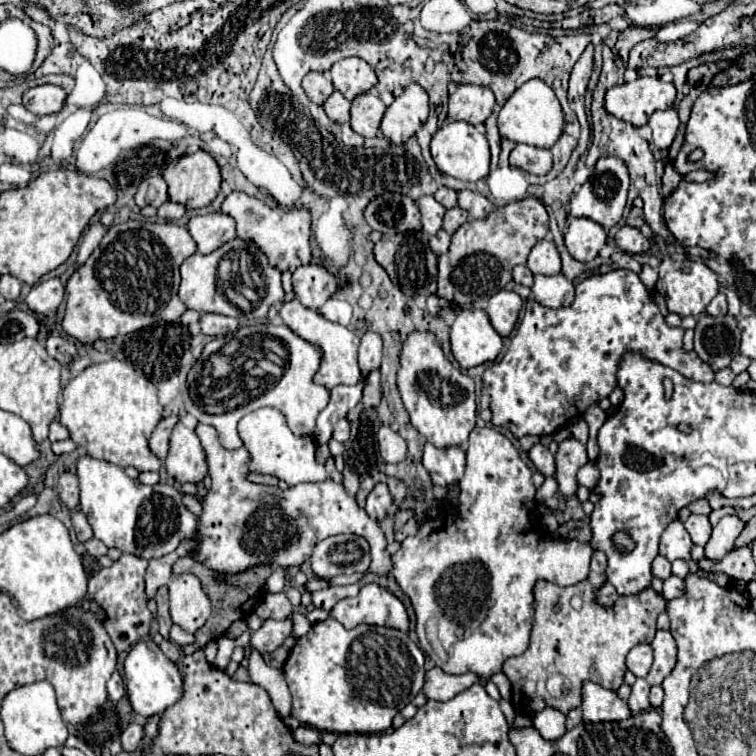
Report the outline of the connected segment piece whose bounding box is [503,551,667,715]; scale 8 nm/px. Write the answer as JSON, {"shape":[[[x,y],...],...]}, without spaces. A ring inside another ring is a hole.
{"shape":[[[594,551],[589,577],[577,585],[571,587],[559,587],[549,581],[537,581],[533,589],[533,627],[531,627],[531,639],[529,647],[523,655],[511,657],[503,663],[503,673],[509,677],[513,687],[513,707],[521,715],[531,715],[547,705],[559,709],[561,713],[569,713],[571,709],[581,705],[581,683],[583,681],[595,681],[607,689],[617,691],[623,683],[623,675],[627,671],[625,657],[631,651],[631,647],[639,643],[651,643],[655,637],[655,623],[661,611],[667,609],[667,599],[661,593],[655,593],[653,587],[645,587],[643,591],[635,595],[621,595],[611,607],[603,607],[595,601],[595,591],[601,589],[607,583],[607,555],[603,551]],[[553,675],[561,675],[565,681],[565,691],[561,691],[557,697],[549,693],[547,681]]]}

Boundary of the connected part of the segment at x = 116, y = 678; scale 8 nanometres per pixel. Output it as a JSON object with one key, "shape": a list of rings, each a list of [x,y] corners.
{"shape":[[[115,671],[111,675],[111,679],[107,681],[107,693],[109,693],[109,699],[111,701],[119,701],[123,695],[125,695],[125,685],[121,681],[121,675]]]}

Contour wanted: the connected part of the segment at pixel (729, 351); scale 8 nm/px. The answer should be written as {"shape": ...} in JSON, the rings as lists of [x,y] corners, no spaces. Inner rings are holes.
{"shape":[[[703,313],[695,327],[695,353],[713,371],[729,367],[731,359],[739,353],[741,331],[737,319],[731,315],[711,317]]]}

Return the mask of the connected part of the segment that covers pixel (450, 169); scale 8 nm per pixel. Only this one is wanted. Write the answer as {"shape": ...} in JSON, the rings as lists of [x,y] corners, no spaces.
{"shape":[[[447,121],[437,129],[431,139],[431,157],[441,173],[461,181],[479,181],[489,173],[489,143],[483,133],[465,121]]]}

